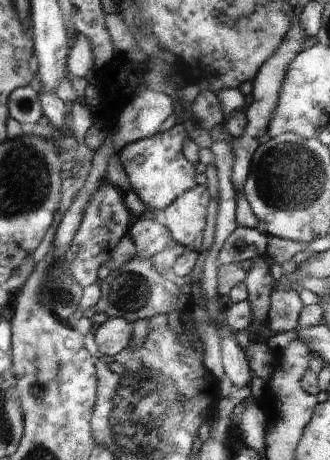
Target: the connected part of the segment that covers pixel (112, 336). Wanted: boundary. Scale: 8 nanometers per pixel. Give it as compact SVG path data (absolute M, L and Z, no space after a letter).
M108 318L93 330L100 355L114 356L131 342L132 323L124 318Z

